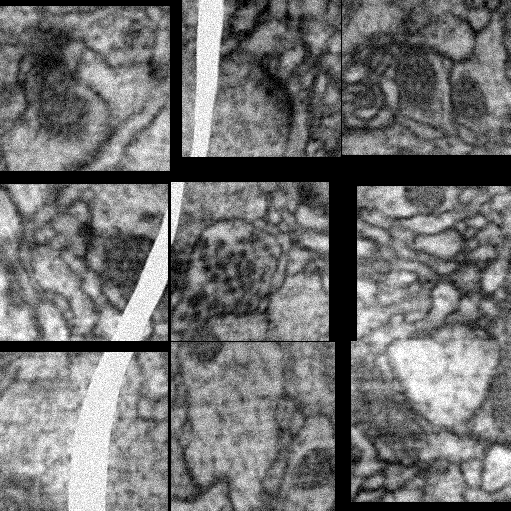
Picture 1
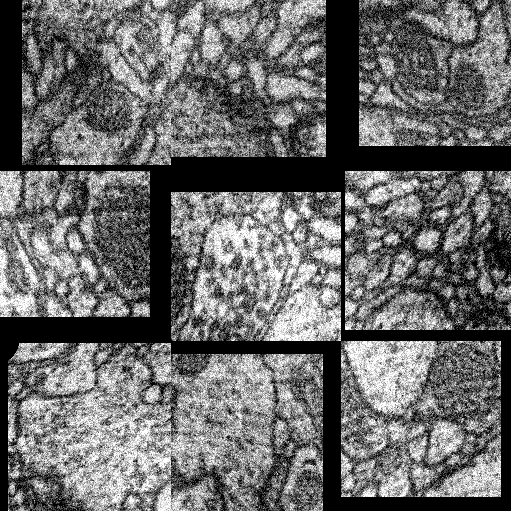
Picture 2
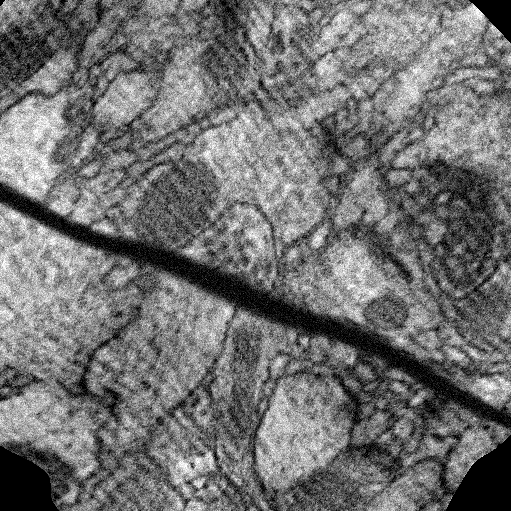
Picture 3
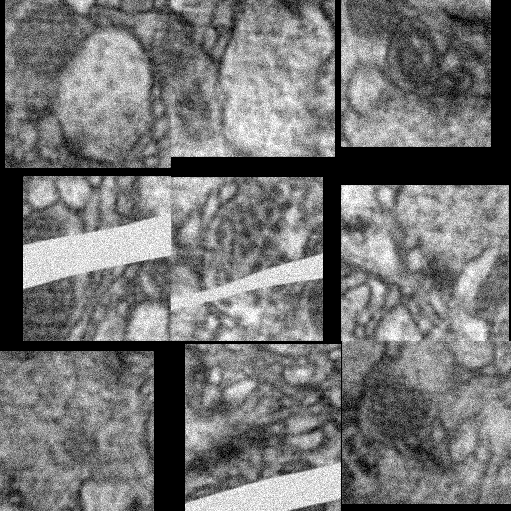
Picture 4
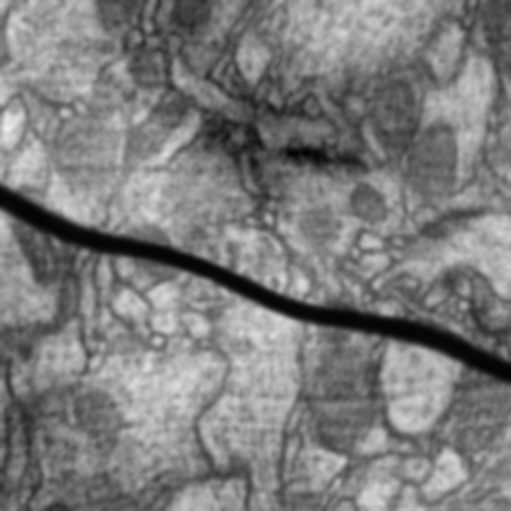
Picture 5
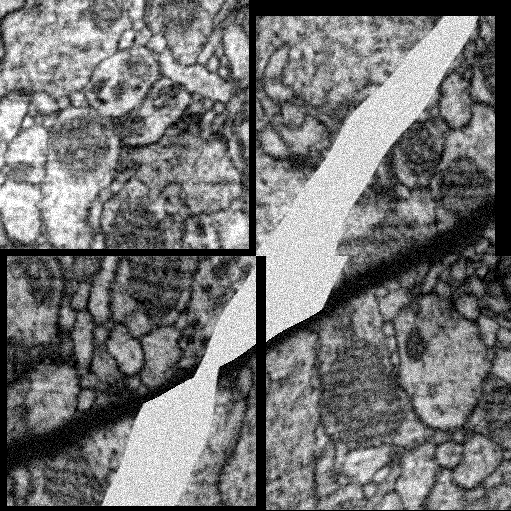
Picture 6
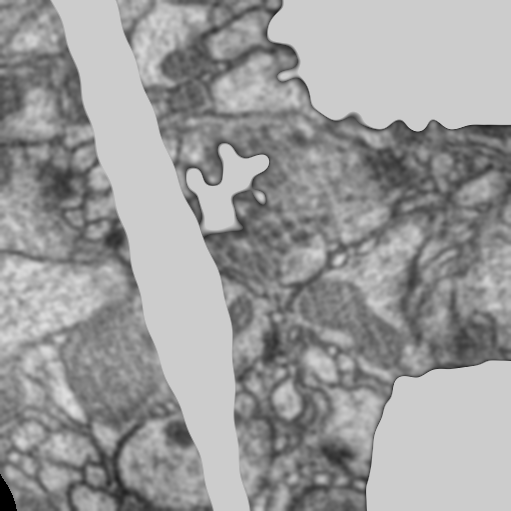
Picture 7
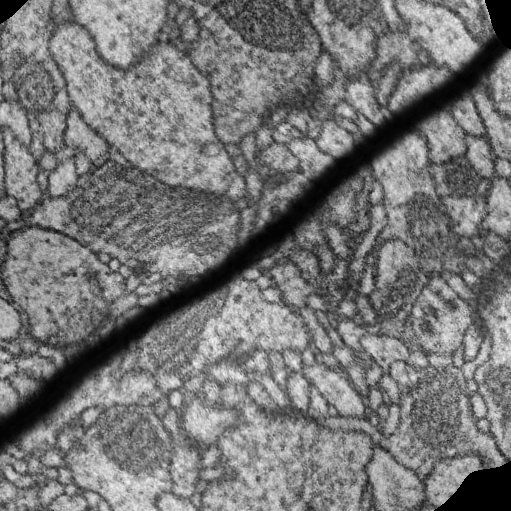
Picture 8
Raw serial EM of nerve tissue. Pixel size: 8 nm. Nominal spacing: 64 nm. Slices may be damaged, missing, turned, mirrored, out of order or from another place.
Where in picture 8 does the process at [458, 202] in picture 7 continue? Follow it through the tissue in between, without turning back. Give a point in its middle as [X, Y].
[338, 391]

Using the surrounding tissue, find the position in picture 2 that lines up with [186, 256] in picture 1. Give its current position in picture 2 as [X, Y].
[189, 262]

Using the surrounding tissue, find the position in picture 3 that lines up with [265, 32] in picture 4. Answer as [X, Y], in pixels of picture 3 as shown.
[150, 390]

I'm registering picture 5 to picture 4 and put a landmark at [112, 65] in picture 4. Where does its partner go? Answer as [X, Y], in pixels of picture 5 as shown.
[415, 383]

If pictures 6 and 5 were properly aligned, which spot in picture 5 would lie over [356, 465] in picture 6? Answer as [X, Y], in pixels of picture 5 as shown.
[318, 463]

